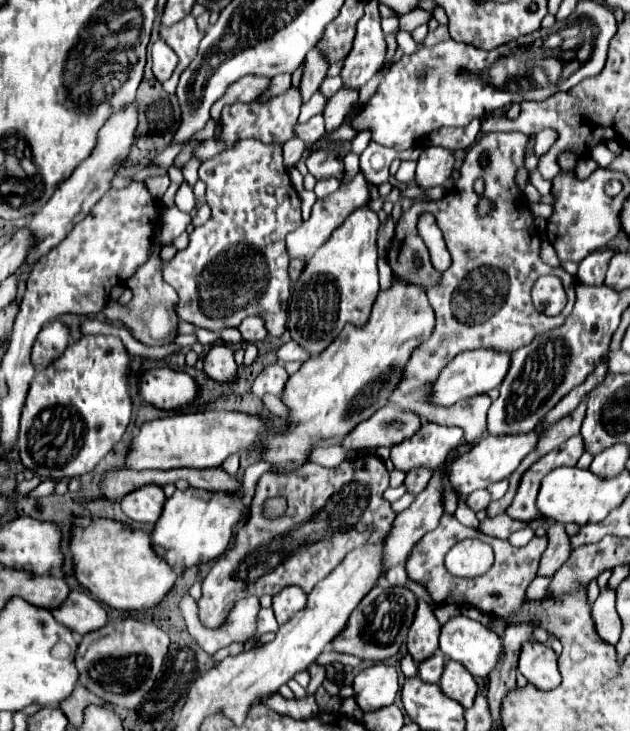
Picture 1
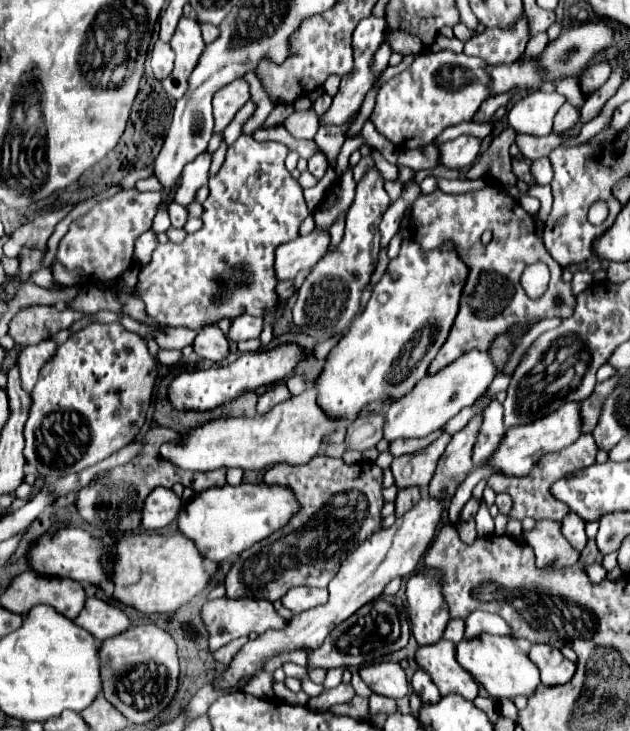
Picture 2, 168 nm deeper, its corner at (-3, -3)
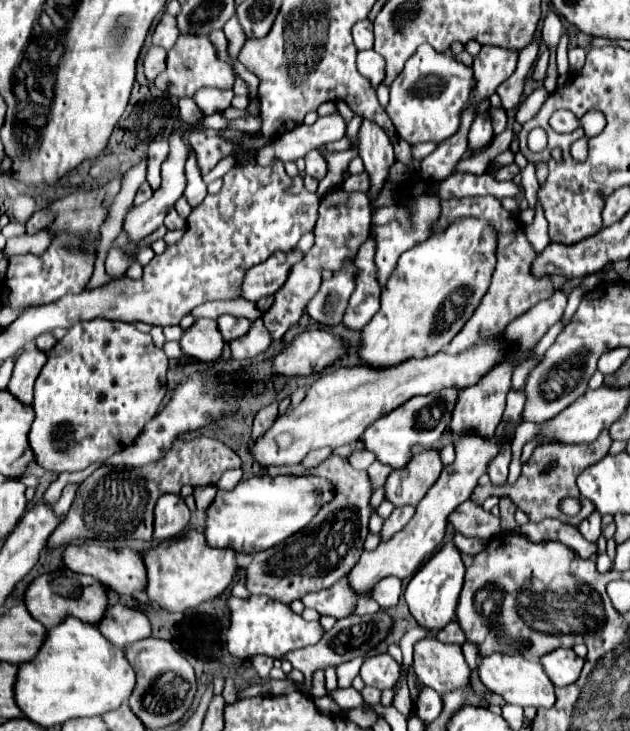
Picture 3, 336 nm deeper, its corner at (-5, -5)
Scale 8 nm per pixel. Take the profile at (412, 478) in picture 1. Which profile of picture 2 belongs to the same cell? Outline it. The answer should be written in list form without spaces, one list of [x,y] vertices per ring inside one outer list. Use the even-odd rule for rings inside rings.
[[[417,486],[399,490],[395,500],[395,516],[403,516],[407,510],[411,510],[419,502],[419,498],[421,498],[421,490]]]

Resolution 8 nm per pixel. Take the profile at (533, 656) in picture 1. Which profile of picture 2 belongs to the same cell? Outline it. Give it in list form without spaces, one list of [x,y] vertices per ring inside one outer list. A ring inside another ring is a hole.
[[[533,644],[529,650],[529,658],[539,668],[541,684],[545,686],[565,684],[575,674],[575,662],[567,660],[555,646]]]

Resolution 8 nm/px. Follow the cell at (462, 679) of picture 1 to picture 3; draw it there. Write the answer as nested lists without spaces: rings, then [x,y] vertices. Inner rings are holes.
[[[427,636],[415,644],[413,672],[425,686],[439,694],[467,688],[471,676],[461,646],[443,644],[435,636]]]

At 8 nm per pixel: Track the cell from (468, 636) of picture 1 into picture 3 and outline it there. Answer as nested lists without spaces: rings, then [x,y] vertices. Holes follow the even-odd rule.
[[[493,654],[481,660],[479,664],[479,676],[481,682],[491,690],[497,692],[505,698],[507,704],[517,704],[517,706],[535,706],[535,708],[551,708],[555,704],[555,686],[547,678],[543,666],[539,662],[529,662],[523,656],[503,656],[503,654]]]

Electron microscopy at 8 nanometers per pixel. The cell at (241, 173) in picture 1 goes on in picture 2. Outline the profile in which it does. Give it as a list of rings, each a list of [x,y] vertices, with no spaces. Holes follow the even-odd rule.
[[[245,134],[229,146],[221,170],[209,180],[211,194],[203,204],[203,228],[195,234],[187,234],[179,246],[173,242],[157,246],[151,262],[139,274],[135,294],[145,302],[145,310],[153,320],[165,326],[201,330],[203,326],[217,324],[221,318],[231,320],[239,314],[269,318],[277,312],[281,300],[275,292],[275,246],[297,238],[301,222],[309,216],[303,188],[285,168],[287,152],[285,144],[257,142]]]

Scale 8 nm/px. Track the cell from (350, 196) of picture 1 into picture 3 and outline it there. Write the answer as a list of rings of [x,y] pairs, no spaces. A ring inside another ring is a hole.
[[[275,252],[269,260],[249,268],[243,276],[241,284],[241,296],[245,300],[257,302],[263,296],[273,296],[287,280],[289,268],[303,258],[301,252]]]

